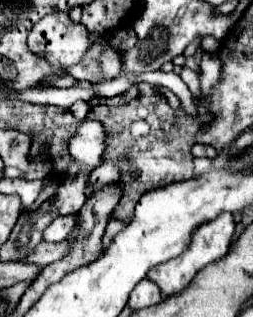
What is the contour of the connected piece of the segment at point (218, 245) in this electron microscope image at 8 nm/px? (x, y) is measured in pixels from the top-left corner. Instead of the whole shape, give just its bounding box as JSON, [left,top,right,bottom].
[147,213,235,297]

